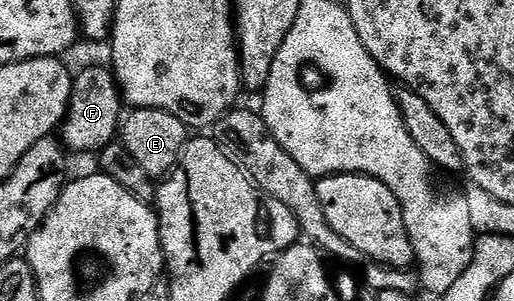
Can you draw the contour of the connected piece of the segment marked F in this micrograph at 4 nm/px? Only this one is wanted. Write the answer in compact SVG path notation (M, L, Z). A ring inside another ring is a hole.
M111 67L84 68L75 73L68 114L62 125L62 143L69 153L99 153L117 139L122 124L122 97L116 87L116 74Z

